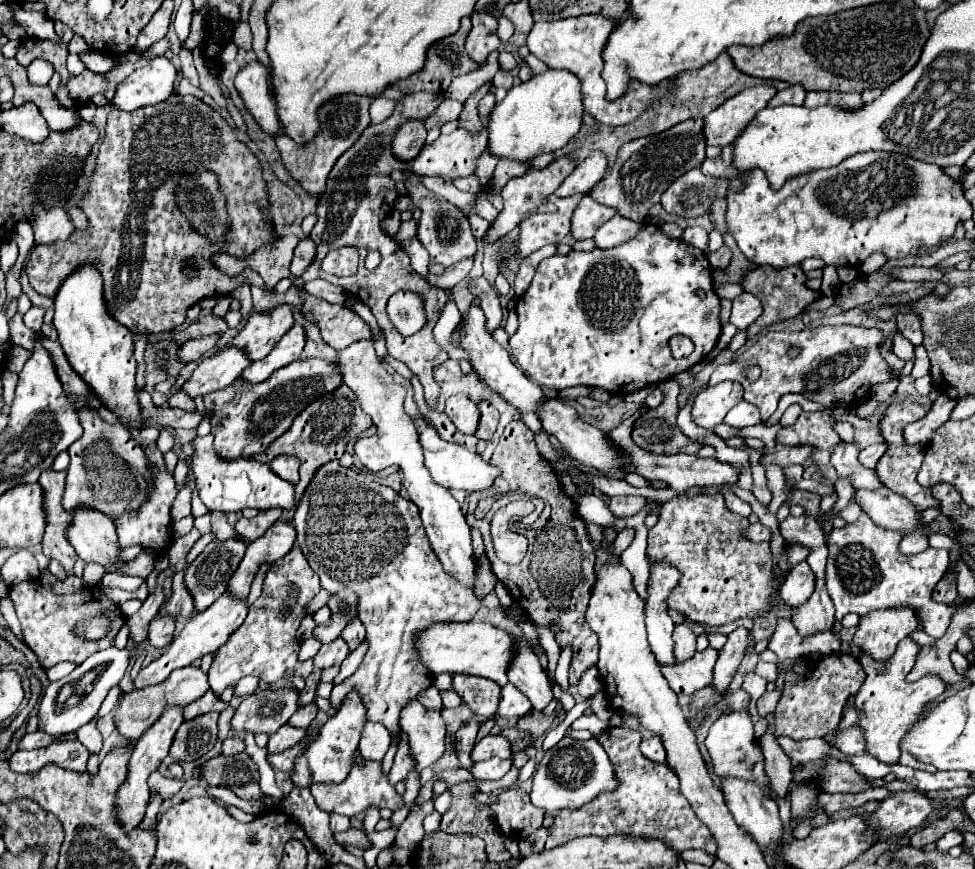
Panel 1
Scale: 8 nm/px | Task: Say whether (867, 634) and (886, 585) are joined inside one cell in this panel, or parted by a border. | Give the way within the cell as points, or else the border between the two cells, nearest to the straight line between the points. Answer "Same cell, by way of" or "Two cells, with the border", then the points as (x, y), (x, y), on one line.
Two cells, with the border (861, 616), (867, 615), (868, 613), (871, 613), (875, 610), (909, 606), (909, 608), (913, 610), (913, 612), (917, 613), (917, 618), (919, 619)

